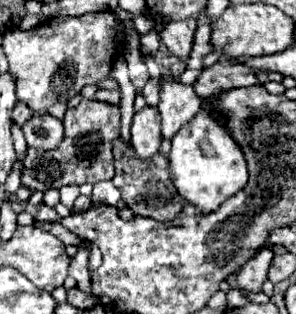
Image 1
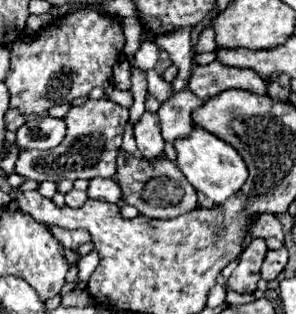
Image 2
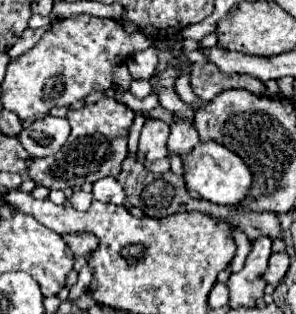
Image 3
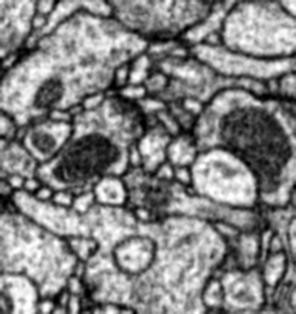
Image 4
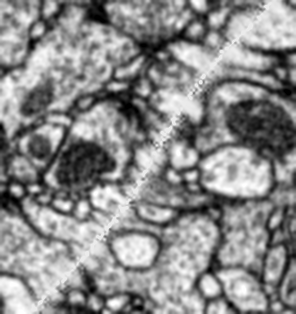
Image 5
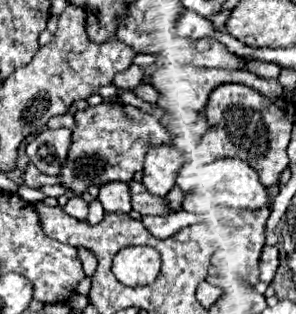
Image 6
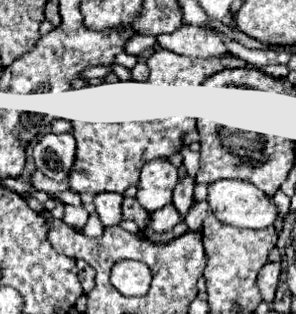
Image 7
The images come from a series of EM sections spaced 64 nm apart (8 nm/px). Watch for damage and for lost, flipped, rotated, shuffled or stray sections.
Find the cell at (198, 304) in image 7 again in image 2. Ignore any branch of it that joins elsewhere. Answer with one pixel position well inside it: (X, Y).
(217, 296)

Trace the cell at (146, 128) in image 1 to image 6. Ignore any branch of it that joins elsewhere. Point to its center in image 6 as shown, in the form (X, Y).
(163, 164)

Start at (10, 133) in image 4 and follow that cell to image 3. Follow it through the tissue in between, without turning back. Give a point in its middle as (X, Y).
(7, 124)

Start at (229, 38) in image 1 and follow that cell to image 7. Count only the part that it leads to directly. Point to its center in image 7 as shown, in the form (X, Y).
(274, 14)

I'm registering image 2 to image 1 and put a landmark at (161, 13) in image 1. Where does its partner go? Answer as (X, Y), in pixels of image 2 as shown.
(163, 17)

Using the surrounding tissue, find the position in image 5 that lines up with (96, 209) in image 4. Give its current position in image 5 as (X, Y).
(92, 215)

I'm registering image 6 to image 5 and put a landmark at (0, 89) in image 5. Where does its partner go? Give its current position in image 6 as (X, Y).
(3, 93)

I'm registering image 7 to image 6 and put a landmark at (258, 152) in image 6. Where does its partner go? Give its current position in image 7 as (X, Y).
(260, 168)

